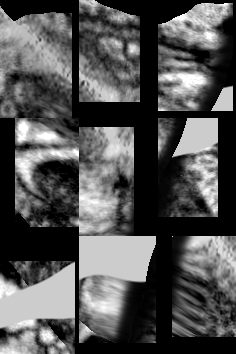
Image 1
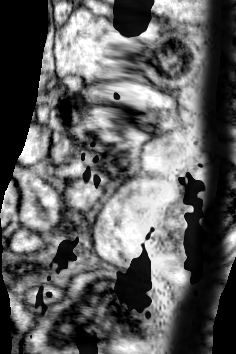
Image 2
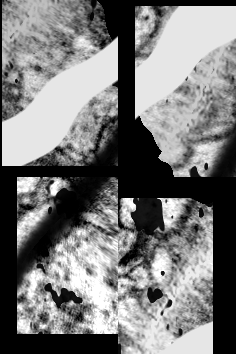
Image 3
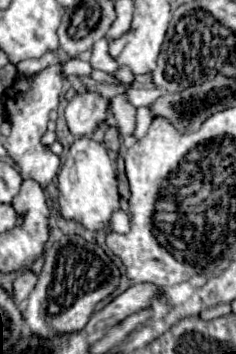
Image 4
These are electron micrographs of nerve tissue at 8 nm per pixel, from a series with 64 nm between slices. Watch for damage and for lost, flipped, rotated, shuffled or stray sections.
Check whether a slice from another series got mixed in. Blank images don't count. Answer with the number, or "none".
3

